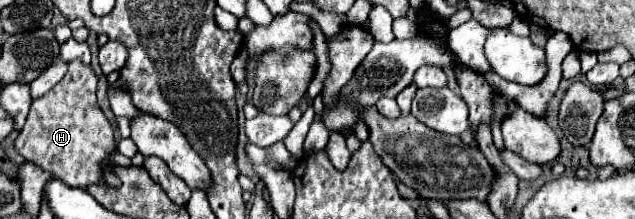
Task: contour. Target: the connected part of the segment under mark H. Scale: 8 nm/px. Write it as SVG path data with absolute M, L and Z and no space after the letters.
M72 61L68 65L68 73L64 75L64 79L54 85L46 95L38 97L32 101L26 125L22 127L22 131L16 137L16 151L30 163L42 167L44 171L52 173L56 179L64 181L68 187L80 187L80 189L88 189L94 183L104 181L108 187L120 187L122 181L118 179L118 175L114 173L114 163L110 161L112 155L116 153L116 143L114 143L114 127L110 125L110 121L106 119L106 115L102 113L102 109L98 107L96 101L96 75L90 69L90 65L82 65L80 61Z

